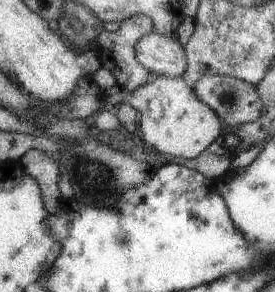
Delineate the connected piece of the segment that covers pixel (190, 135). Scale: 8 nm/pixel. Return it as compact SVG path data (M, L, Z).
M159 75L153 82L145 83L129 93L127 103L133 106L143 104L143 108L139 108L143 143L152 152L194 159L221 134L219 115L197 96L182 76L171 78Z

